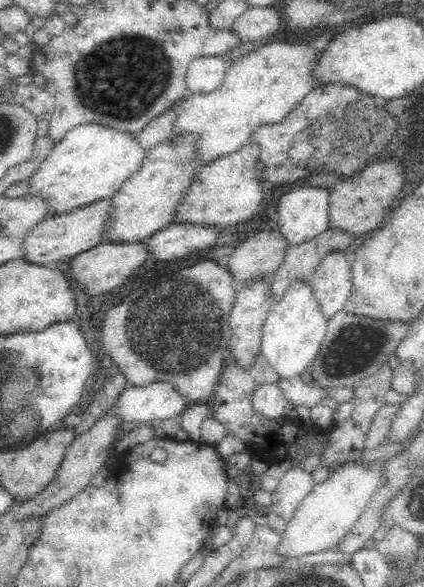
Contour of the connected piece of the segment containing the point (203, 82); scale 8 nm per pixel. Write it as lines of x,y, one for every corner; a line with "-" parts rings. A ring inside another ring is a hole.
221,55
199,57
189,63
186,72
187,93
205,94
221,86
228,59

